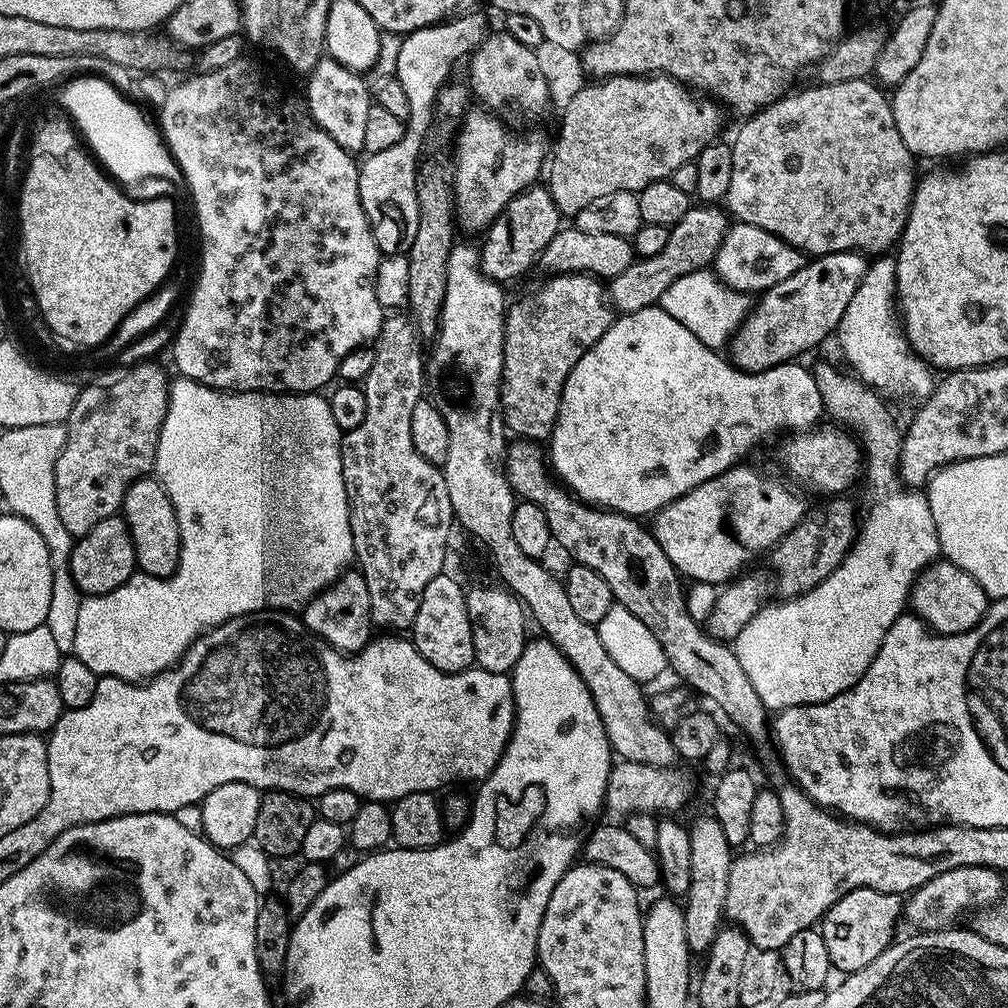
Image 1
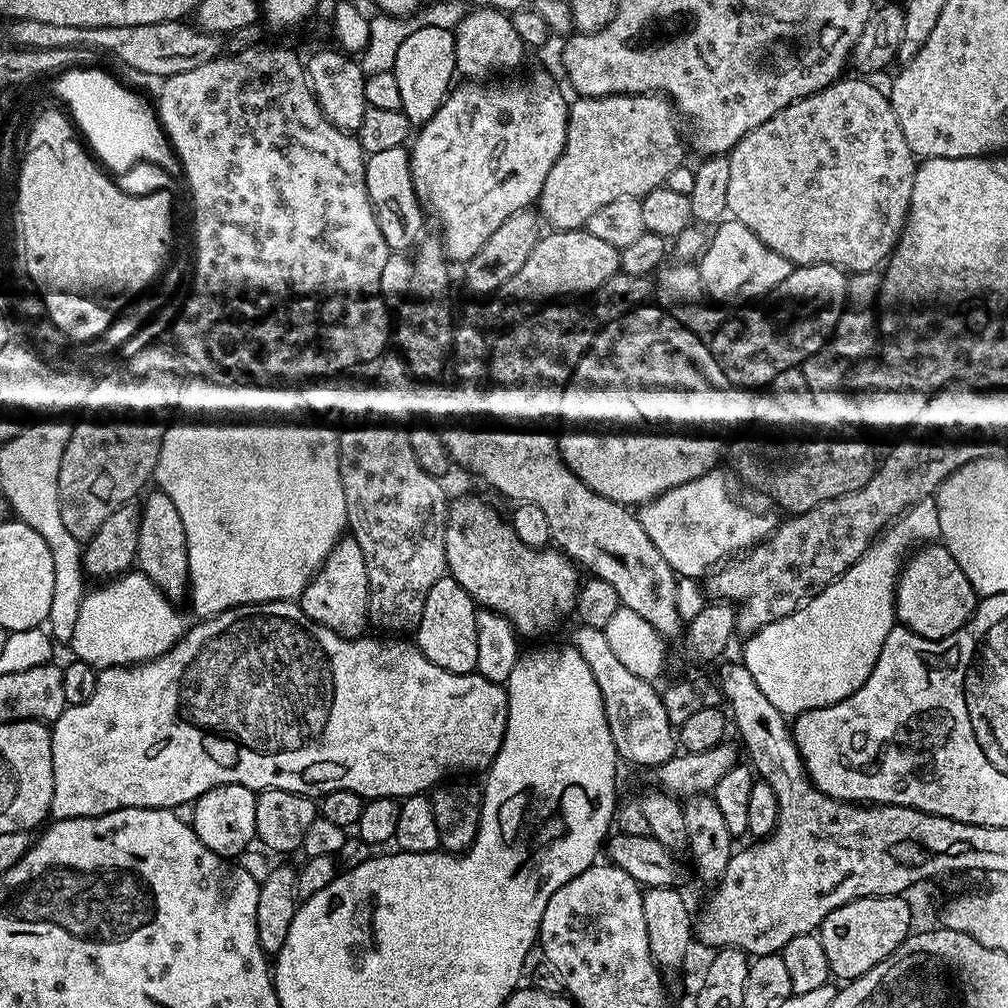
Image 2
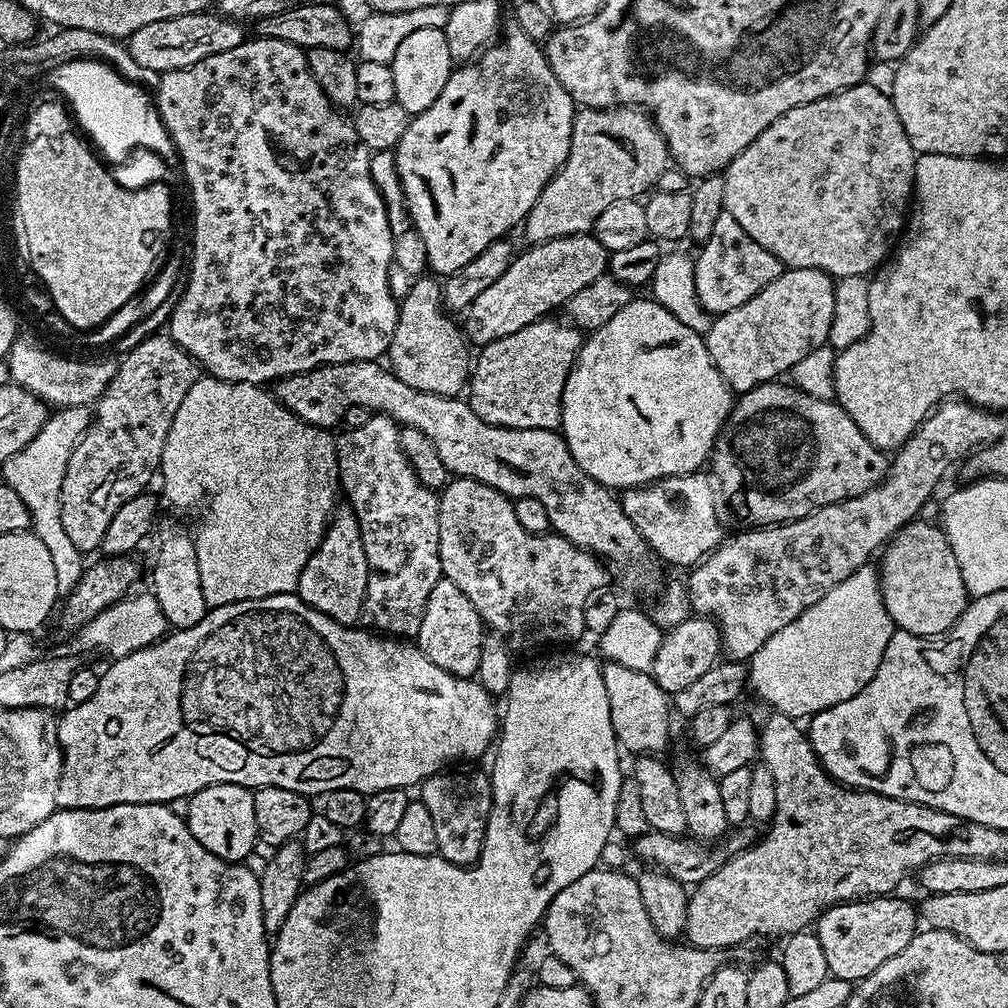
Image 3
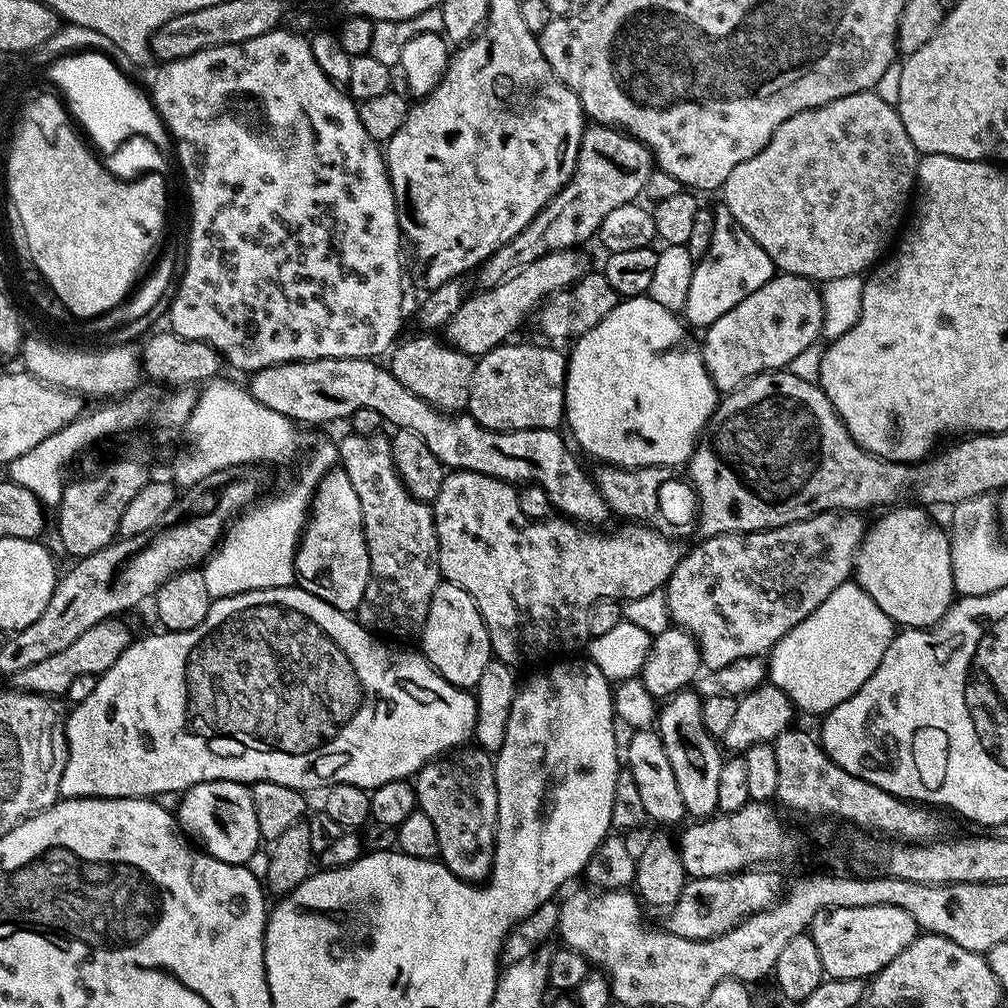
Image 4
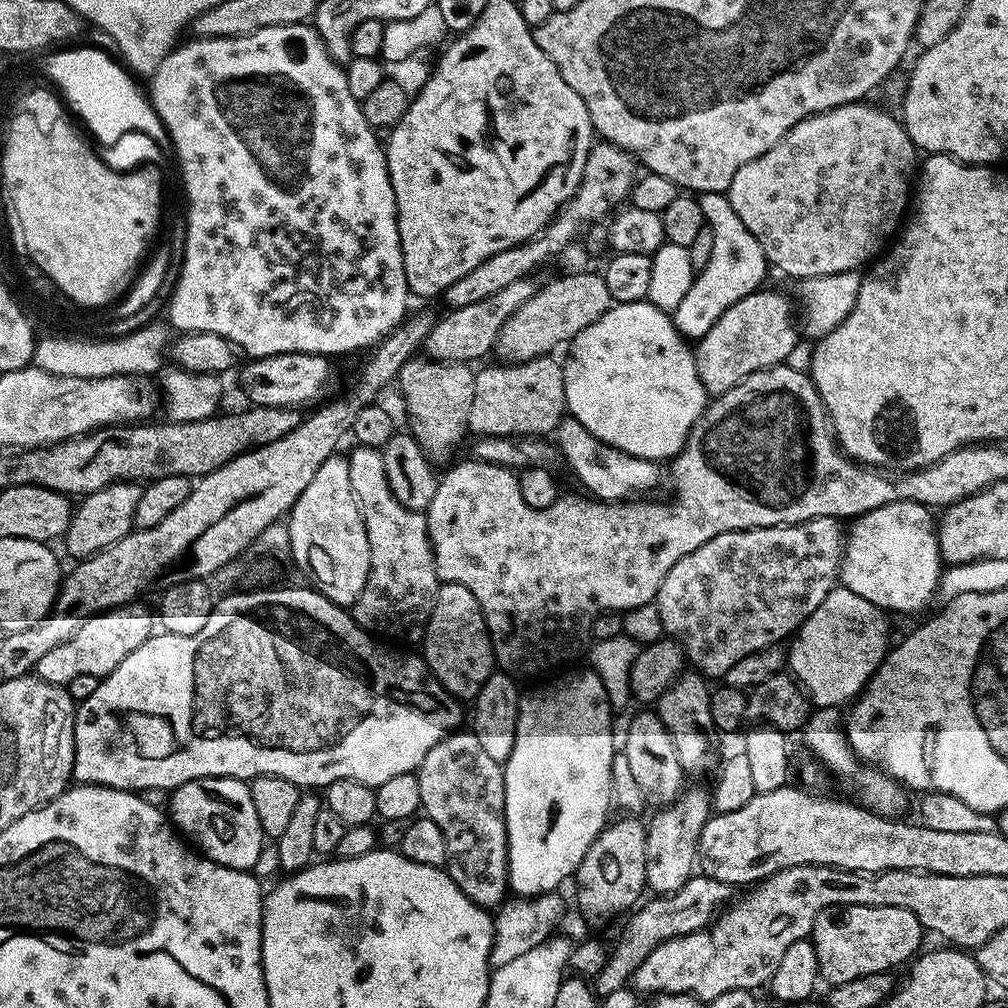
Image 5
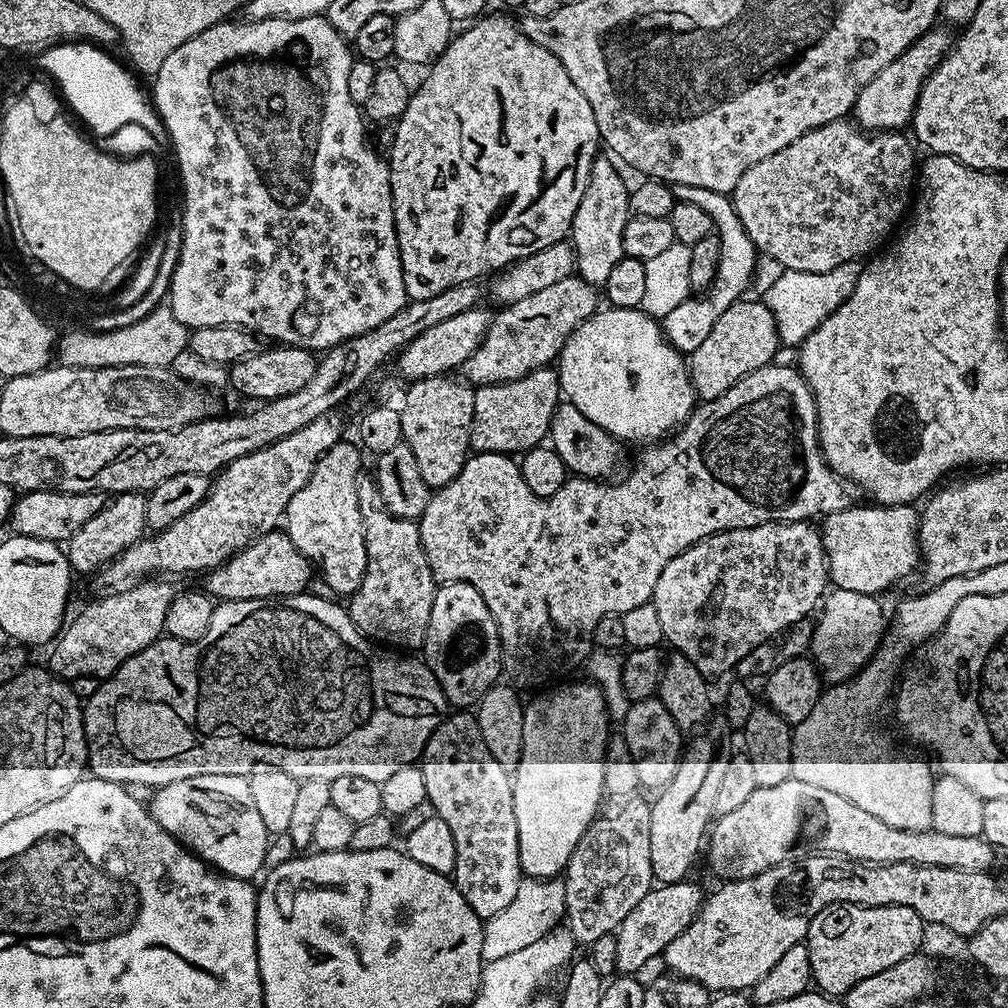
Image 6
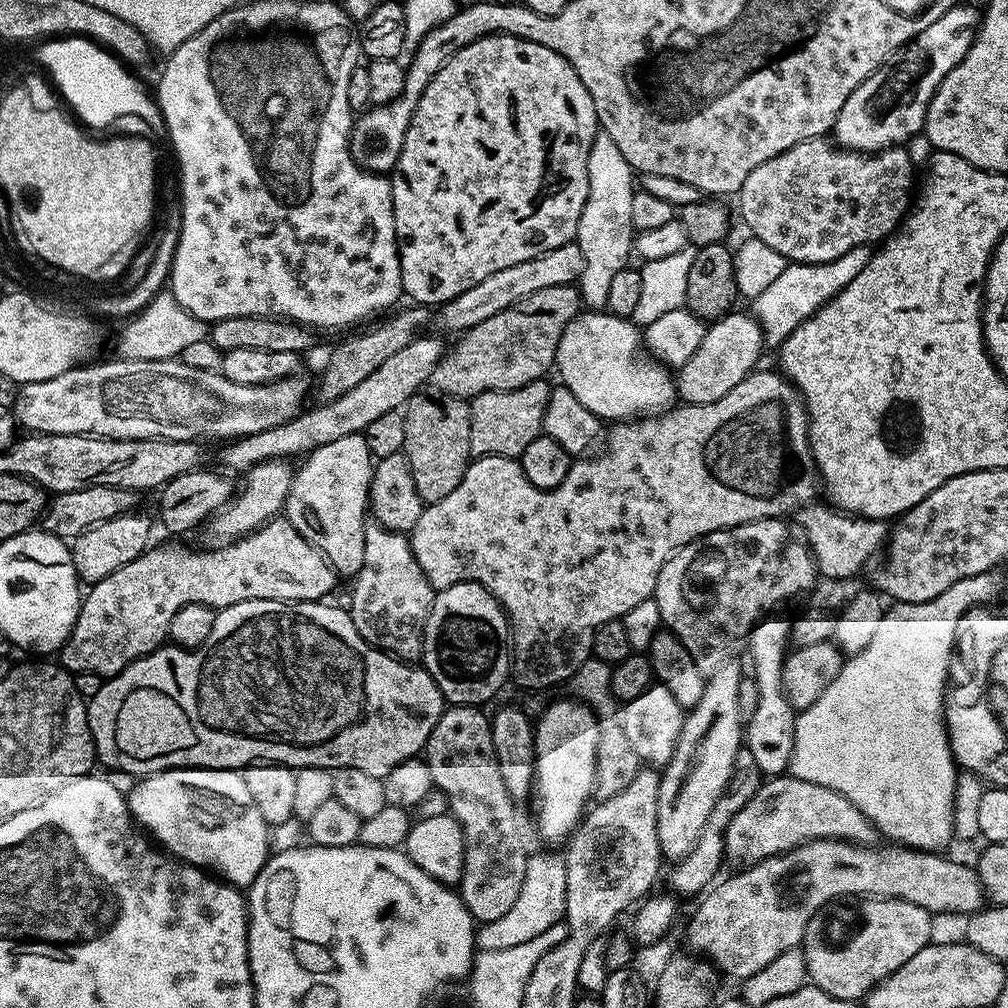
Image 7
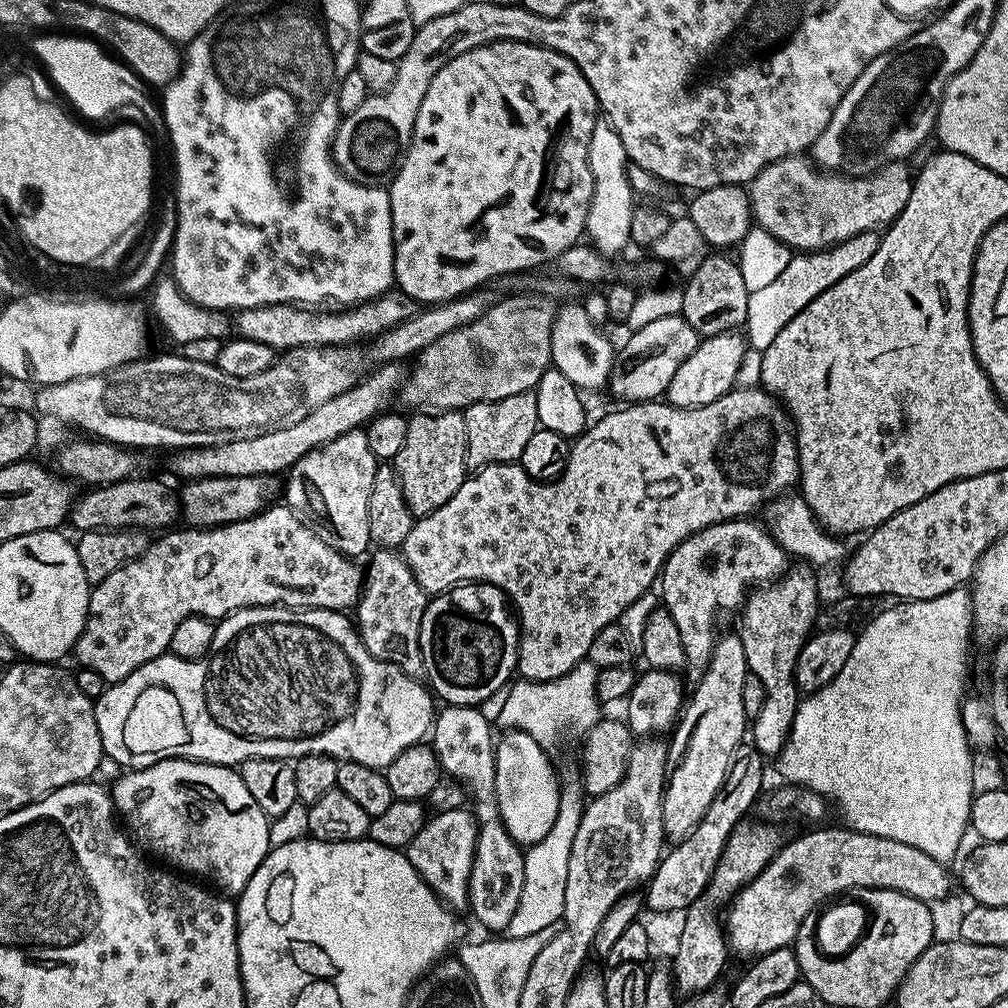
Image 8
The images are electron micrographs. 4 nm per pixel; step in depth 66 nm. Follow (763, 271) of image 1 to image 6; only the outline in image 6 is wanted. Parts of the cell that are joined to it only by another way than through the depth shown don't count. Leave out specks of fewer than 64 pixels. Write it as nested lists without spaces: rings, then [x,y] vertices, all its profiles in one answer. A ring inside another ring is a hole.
[[[681,184],[671,185],[671,190],[677,202],[690,202],[706,210],[706,214],[710,214],[714,235],[720,240],[720,262],[712,285],[703,294],[696,294],[684,300],[682,306],[677,306],[674,310],[670,310],[670,314],[662,317],[665,338],[680,353],[691,354],[694,350],[698,350],[698,345],[710,335],[714,322],[718,322],[718,318],[722,318],[722,314],[726,314],[726,310],[730,310],[730,306],[737,304],[747,293],[744,291],[747,290],[748,283],[756,272],[758,253],[754,242],[750,242],[750,234],[746,234],[746,226],[742,226],[742,218],[738,218],[734,210],[729,193],[702,190],[702,186],[682,186]]]

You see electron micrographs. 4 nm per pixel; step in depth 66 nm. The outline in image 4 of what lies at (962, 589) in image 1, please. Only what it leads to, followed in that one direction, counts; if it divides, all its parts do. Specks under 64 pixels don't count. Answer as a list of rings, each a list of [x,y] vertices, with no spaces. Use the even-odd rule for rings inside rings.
[[[904,506],[889,507],[885,516],[867,525],[864,540],[856,551],[854,580],[870,594],[870,598],[874,598],[874,602],[878,602],[878,610],[890,617],[893,624],[904,628],[932,628],[949,612],[958,596],[952,569],[952,541],[949,533],[932,521],[928,513],[931,511],[920,506],[900,507]]]

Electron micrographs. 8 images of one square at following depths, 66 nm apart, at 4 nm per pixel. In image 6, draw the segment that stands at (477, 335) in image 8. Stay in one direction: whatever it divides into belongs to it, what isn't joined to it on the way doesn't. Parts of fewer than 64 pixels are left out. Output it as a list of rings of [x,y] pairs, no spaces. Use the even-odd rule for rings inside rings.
[[[573,274],[562,278],[562,282],[537,290],[530,294],[530,298],[522,298],[522,302],[501,307],[492,317],[486,338],[482,338],[482,346],[466,358],[463,379],[472,386],[501,384],[514,382],[535,368],[549,367],[559,357],[571,332],[598,311],[596,296],[598,300],[596,286]]]

